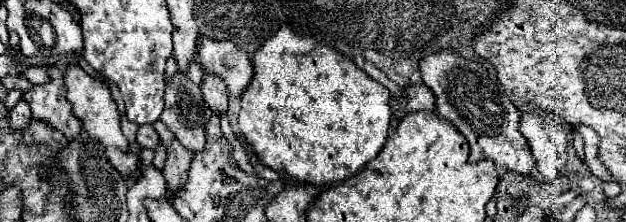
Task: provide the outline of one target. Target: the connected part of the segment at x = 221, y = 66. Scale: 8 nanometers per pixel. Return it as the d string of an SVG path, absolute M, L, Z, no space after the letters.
M201 34L197 62L203 72L217 74L225 82L229 100L241 98L253 80L251 56L231 40L213 40Z

